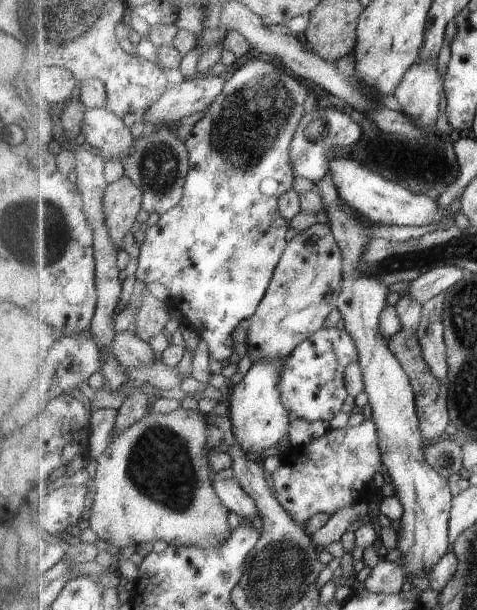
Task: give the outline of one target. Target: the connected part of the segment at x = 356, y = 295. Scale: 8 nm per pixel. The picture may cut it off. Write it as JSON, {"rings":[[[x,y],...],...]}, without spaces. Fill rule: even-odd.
{"rings":[[[328,175],[316,182],[326,204],[326,213],[331,217],[331,228],[343,252],[343,292],[338,301],[338,310],[343,325],[351,333],[359,350],[359,364],[363,371],[365,392],[371,408],[371,419],[378,429],[378,449],[385,466],[385,477],[393,485],[393,494],[403,503],[404,515],[401,519],[396,549],[401,553],[401,563],[410,578],[429,575],[433,567],[450,549],[449,525],[453,508],[454,485],[444,479],[428,462],[425,456],[426,441],[420,429],[419,410],[415,400],[415,389],[411,378],[403,368],[395,353],[392,353],[389,339],[383,336],[381,316],[387,305],[388,286],[378,278],[364,275],[359,265],[371,238],[367,236],[366,225],[356,213],[350,215],[342,207],[346,204],[340,197],[339,189]]]}

